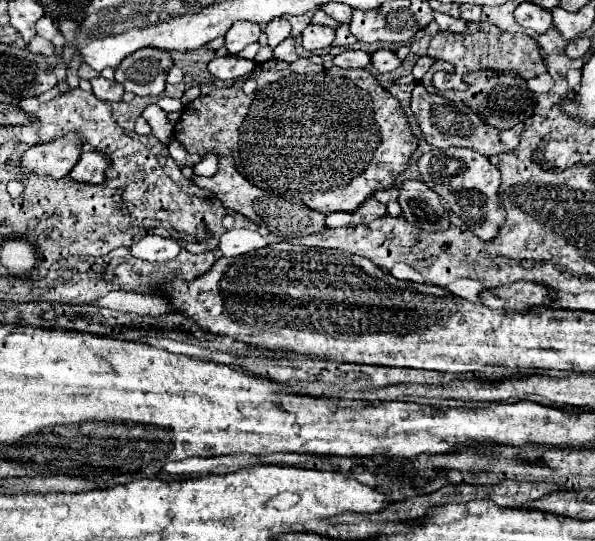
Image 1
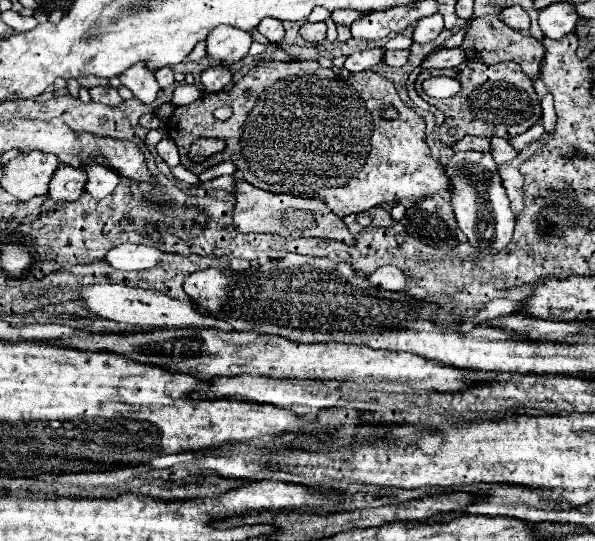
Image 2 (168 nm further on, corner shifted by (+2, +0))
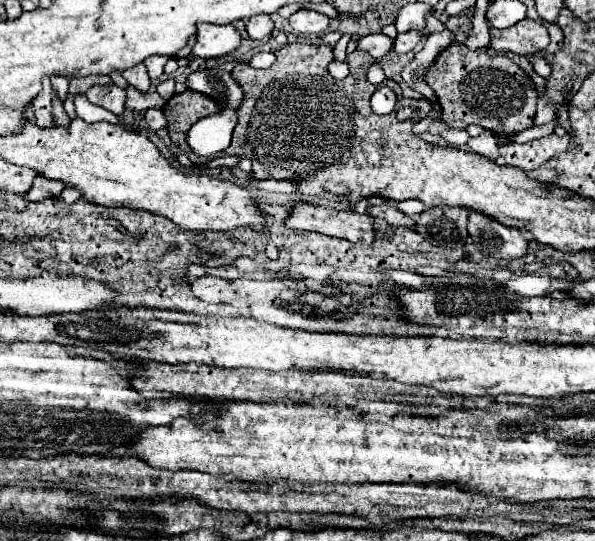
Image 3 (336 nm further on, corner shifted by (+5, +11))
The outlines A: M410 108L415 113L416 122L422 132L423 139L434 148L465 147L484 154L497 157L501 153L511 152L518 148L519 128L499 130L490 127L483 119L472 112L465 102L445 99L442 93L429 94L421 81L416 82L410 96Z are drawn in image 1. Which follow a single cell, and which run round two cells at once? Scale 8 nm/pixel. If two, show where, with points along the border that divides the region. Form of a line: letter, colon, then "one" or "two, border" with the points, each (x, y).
A: one

